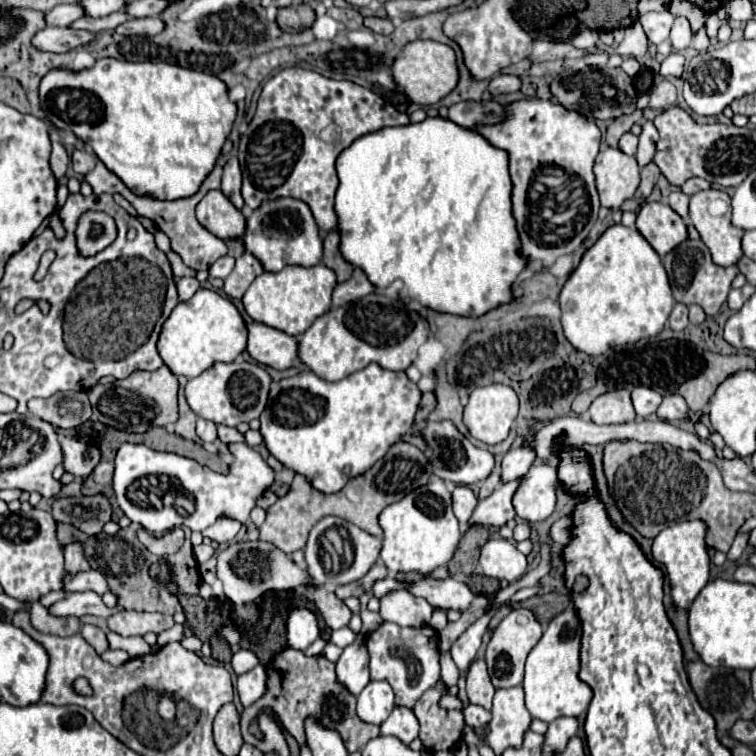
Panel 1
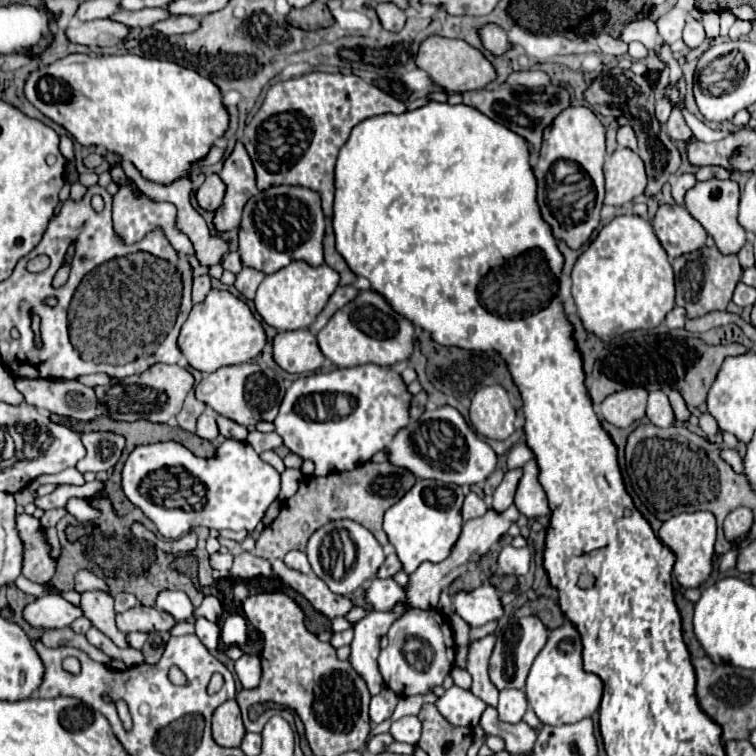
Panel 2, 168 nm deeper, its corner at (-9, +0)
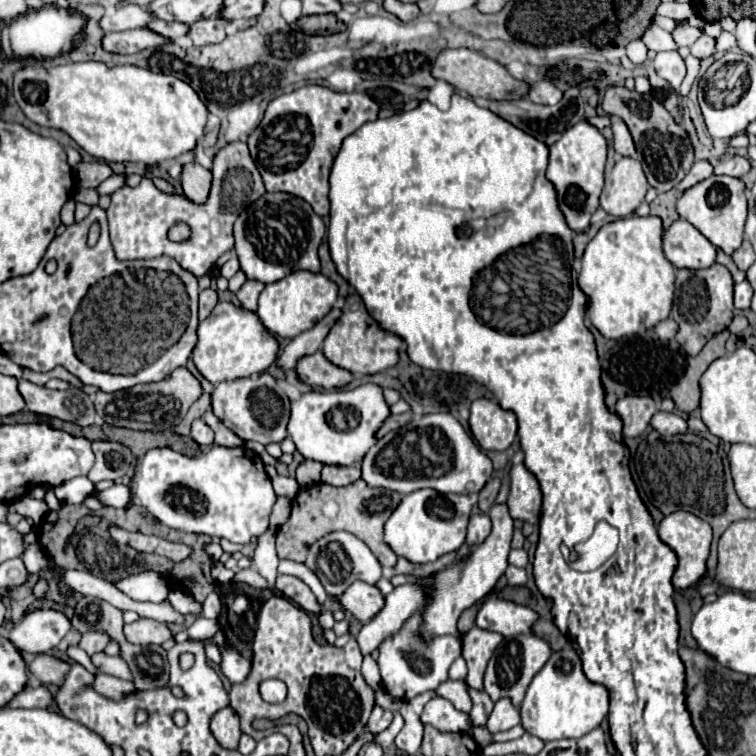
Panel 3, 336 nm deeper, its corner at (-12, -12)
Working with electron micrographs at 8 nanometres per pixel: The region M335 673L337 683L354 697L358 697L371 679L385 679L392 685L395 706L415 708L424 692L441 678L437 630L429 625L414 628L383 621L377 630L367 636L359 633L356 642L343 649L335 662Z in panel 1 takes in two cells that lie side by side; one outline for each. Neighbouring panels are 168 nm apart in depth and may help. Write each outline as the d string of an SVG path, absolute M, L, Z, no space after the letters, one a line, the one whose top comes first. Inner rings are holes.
M383 621L377 630L365 636L365 647L369 656L369 678L385 679L392 685L395 706L415 708L424 692L441 678L438 633L429 625L414 628Z
M359 633L356 642L346 646L340 659L335 662L337 683L342 684L354 697L358 697L371 680L369 678L368 661L365 636Z

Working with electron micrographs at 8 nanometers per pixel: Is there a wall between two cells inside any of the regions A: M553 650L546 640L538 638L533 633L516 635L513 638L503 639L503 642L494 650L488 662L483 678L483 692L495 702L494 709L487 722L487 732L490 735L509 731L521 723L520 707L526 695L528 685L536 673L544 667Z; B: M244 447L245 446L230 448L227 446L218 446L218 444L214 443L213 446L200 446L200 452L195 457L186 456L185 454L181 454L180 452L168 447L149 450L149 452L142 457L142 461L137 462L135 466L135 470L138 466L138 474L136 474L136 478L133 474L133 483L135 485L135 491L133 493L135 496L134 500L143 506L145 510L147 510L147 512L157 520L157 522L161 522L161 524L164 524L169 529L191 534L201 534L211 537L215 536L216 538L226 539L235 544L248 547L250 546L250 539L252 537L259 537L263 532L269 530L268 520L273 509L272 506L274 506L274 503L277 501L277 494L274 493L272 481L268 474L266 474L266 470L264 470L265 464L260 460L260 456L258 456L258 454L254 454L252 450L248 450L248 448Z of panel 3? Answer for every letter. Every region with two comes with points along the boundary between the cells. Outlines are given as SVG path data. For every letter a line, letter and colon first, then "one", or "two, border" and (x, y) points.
A: two, border (495, 703), (500, 697), (506, 696), (519, 708)
B: one

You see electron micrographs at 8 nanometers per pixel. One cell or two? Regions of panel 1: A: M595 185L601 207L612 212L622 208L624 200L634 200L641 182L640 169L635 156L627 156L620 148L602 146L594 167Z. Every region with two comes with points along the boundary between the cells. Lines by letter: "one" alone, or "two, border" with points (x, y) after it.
A: one

